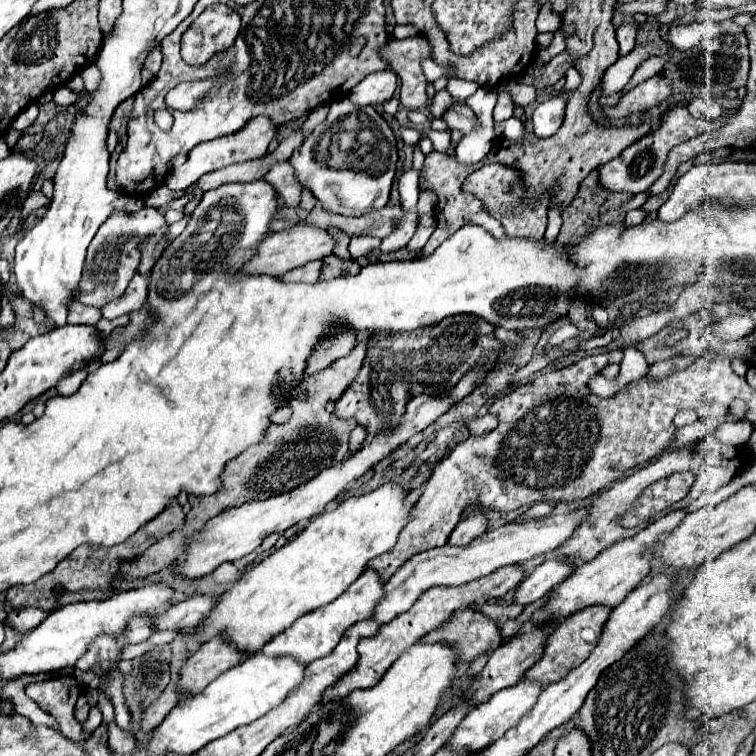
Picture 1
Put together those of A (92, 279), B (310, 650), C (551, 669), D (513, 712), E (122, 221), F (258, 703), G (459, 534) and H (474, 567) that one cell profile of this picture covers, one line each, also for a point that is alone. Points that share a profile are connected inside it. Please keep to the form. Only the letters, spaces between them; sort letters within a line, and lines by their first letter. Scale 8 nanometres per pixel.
A E
B
C
D
F
G
H

